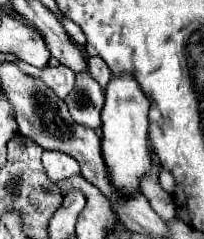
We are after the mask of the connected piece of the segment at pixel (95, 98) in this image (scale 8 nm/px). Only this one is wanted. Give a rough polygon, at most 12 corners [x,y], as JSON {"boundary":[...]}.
{"boundary":[[77,73],[65,97],[71,117],[101,127],[105,95],[89,73]]}

